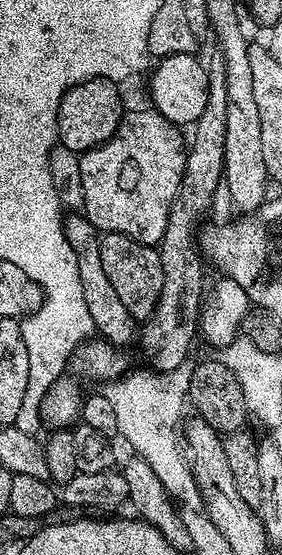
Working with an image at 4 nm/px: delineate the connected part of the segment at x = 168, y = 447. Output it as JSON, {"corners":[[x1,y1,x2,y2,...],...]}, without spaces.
{"corners":[[180,368,174,372,167,372,164,373,162,376,159,376,159,379,156,380,156,382,146,382,145,379,142,378,139,374,131,374,132,372,127,372,122,375,118,380,111,380,106,383,107,387,102,387,102,394,107,397,109,401,113,404,113,408,119,412,119,432,118,437,120,439,124,438,125,441,128,442,129,445,132,446,134,453,138,455,138,457,144,458,144,460,149,464,151,468,155,472,157,472,157,478,161,480,161,484,164,486,164,488,167,489,168,494,171,495,172,499,180,507,182,507,183,510,203,510,203,497,201,496,201,492,197,488,197,480,193,476,193,472,191,471,191,464,189,461,189,455,185,449,185,442,184,439,181,437,181,422,179,426,179,417,183,414,183,402,185,406,185,399,187,398,187,393,189,392,189,380,191,379,191,370,187,368]]}

